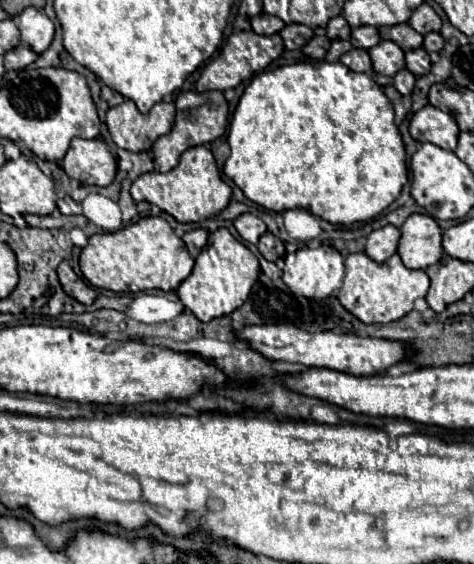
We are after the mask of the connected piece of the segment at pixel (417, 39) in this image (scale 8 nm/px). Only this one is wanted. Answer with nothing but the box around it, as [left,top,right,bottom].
[378,24,422,52]

